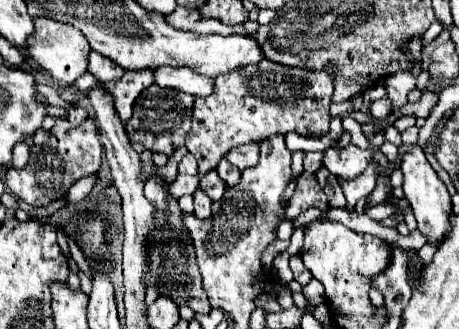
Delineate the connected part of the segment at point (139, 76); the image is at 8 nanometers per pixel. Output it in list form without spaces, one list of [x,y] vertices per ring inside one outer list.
[[[126,71],[118,81],[104,85],[104,91],[108,91],[108,95],[112,95],[116,115],[120,115],[122,123],[126,123],[132,117],[134,101],[152,83],[154,83],[152,71]]]

